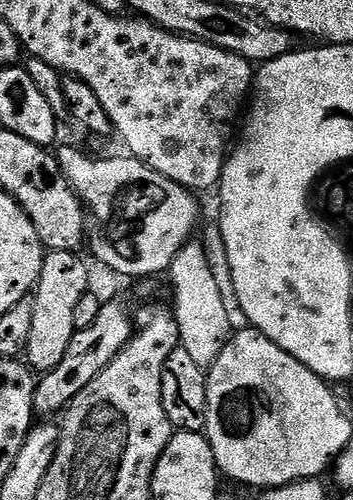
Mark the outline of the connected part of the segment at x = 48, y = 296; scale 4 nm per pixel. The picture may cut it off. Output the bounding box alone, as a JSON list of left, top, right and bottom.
[25,251,91,373]

